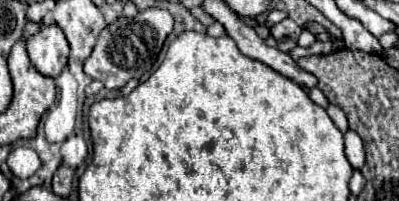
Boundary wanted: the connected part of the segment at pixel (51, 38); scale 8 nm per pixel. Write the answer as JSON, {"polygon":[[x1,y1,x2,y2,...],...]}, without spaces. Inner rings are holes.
{"polygon":[[49,24,35,36,27,38,27,52,37,72,57,78,67,64,69,44,63,30,57,24]]}

